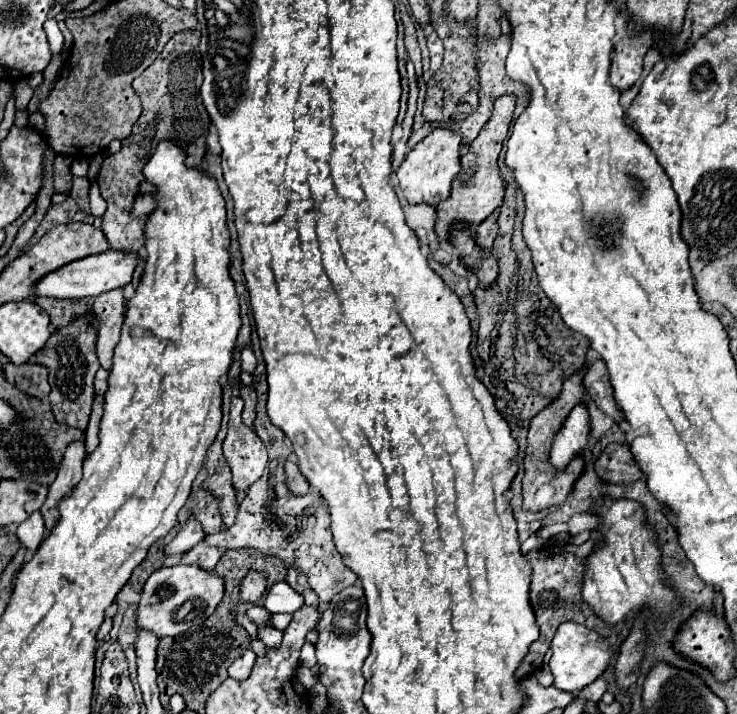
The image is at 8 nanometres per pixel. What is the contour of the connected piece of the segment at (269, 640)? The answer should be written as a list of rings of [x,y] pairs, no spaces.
[[[259,628],[257,630],[257,636],[259,640],[267,646],[267,648],[277,648],[281,644],[281,638],[283,638],[283,632],[275,630],[275,628]]]

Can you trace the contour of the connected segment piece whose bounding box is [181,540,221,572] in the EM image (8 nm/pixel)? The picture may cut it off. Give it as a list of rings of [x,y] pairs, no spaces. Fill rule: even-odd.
[[[201,540],[197,546],[193,546],[189,552],[183,554],[181,564],[199,564],[203,570],[215,570],[215,564],[219,562],[221,552],[215,546],[209,546],[205,540]]]

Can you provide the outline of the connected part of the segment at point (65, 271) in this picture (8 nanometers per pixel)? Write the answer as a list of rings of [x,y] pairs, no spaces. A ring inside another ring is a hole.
[[[105,250],[101,254],[93,254],[87,258],[81,258],[77,262],[65,264],[61,270],[55,270],[41,278],[35,286],[35,294],[41,296],[51,296],[51,298],[89,298],[89,296],[99,296],[103,292],[123,288],[133,280],[135,266],[139,262],[139,256],[135,252],[115,252],[115,250]]]

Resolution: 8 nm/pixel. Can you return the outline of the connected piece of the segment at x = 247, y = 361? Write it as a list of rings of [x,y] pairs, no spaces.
[[[245,346],[245,348],[241,350],[239,358],[241,358],[241,368],[243,368],[243,370],[247,370],[247,372],[253,372],[253,370],[255,370],[257,360],[255,360],[255,356],[253,356],[251,346]]]

